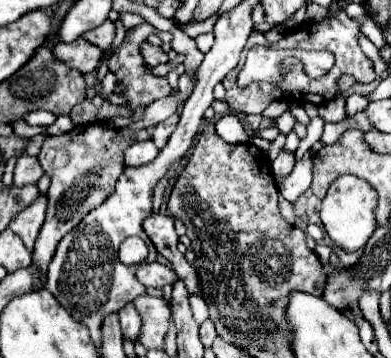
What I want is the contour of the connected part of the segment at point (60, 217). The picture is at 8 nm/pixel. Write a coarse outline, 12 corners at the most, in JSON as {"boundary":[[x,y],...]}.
{"boundary":[[105,120],[45,138],[47,220],[33,264],[111,196],[127,144]]}

